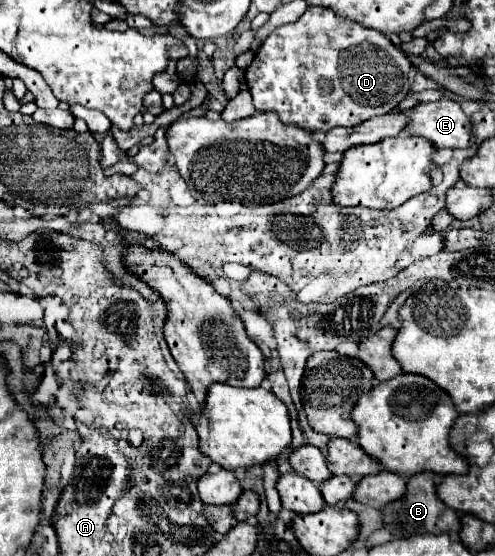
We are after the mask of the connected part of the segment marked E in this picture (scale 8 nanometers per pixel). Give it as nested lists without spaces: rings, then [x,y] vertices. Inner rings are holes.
[[[441,97],[435,103],[415,105],[409,111],[405,131],[425,137],[437,149],[467,149],[475,143],[469,117],[461,111],[461,105],[449,97]]]

